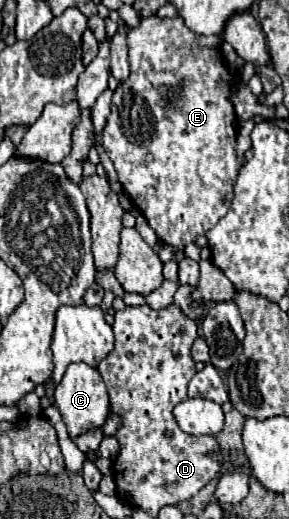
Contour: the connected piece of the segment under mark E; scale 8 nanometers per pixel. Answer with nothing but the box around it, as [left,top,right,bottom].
[102,16,242,246]

